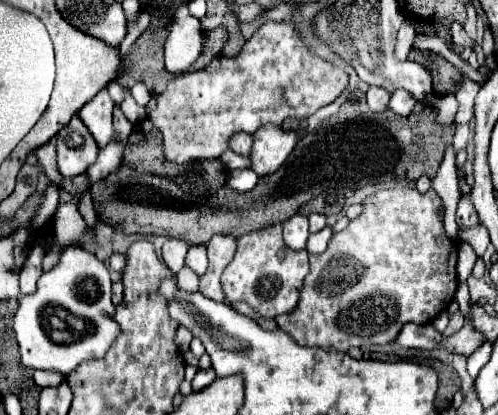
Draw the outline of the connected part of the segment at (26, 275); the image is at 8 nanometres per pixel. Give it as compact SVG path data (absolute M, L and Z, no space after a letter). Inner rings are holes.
M34 246L24 262L24 268L20 270L20 290L22 294L32 294L36 290L36 282L42 274L42 256L44 250L40 246Z

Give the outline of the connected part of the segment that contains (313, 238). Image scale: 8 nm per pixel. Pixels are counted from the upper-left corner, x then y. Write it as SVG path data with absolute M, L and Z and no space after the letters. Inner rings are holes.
M324 228L318 234L310 234L308 238L308 252L310 254L322 254L326 250L326 244L332 236L332 228Z

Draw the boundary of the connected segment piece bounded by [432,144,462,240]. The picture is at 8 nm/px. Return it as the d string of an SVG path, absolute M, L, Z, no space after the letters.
M448 144L446 148L446 156L444 162L438 170L438 176L432 180L432 188L438 192L438 196L444 202L444 226L450 238L458 240L458 224L456 224L456 204L462 196L460 188L458 188L458 174L456 174L456 154L454 154L454 146Z

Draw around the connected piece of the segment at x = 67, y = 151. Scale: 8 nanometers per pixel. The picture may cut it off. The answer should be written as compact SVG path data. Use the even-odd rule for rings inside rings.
M74 116L70 124L66 124L58 132L56 138L58 138L56 144L58 170L62 176L70 178L84 174L90 168L90 164L94 164L100 148L78 116Z

